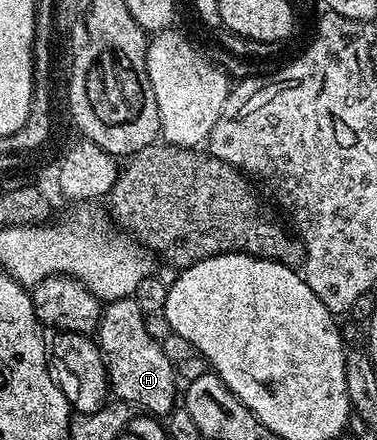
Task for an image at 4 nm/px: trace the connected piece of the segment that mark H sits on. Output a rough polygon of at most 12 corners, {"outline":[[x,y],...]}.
{"outline":[[136,299],[110,300],[95,339],[109,391],[157,418],[179,377]]}

